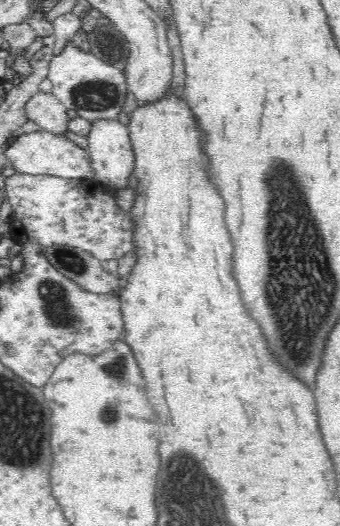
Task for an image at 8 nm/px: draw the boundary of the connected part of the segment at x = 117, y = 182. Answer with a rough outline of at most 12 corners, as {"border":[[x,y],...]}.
{"border":[[97,118],[86,138],[94,180],[129,187],[133,156],[125,125]]}

